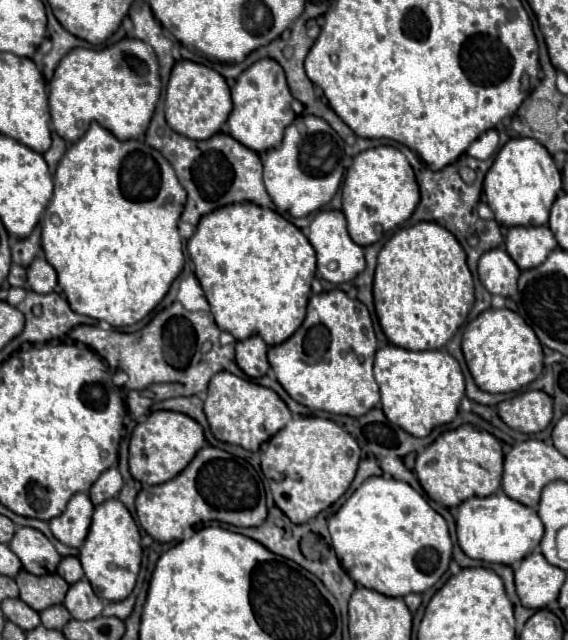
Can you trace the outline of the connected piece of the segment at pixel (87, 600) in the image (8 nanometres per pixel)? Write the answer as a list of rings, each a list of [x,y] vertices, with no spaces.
[[[86,578],[78,580],[70,586],[64,598],[64,606],[76,620],[92,620],[102,614],[102,600],[94,594],[90,582]]]

